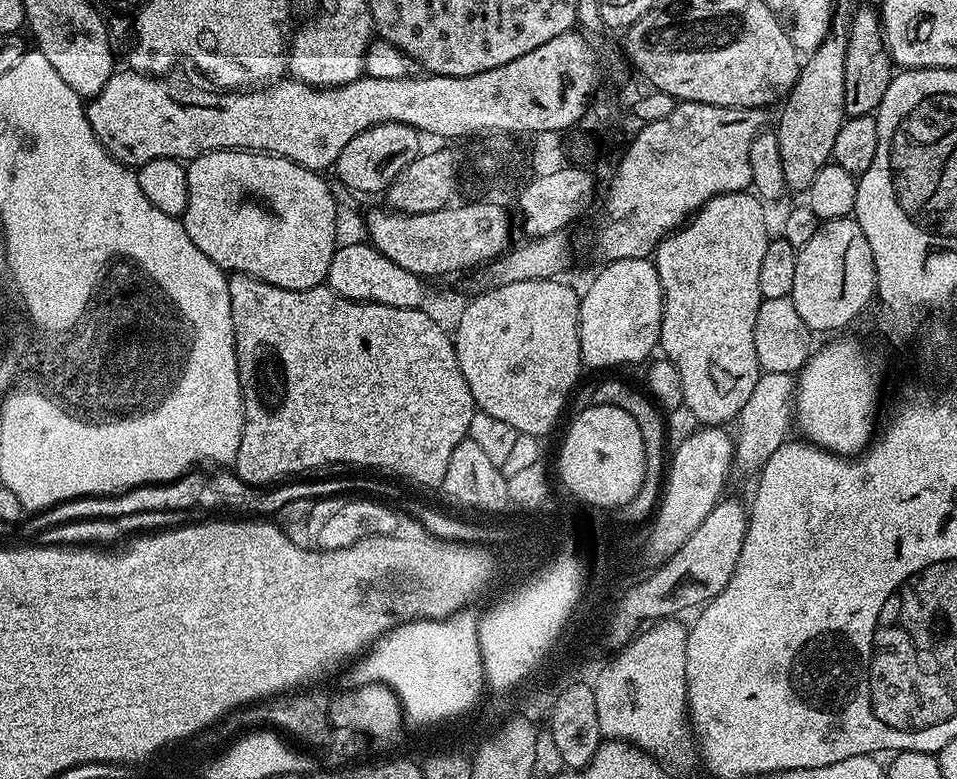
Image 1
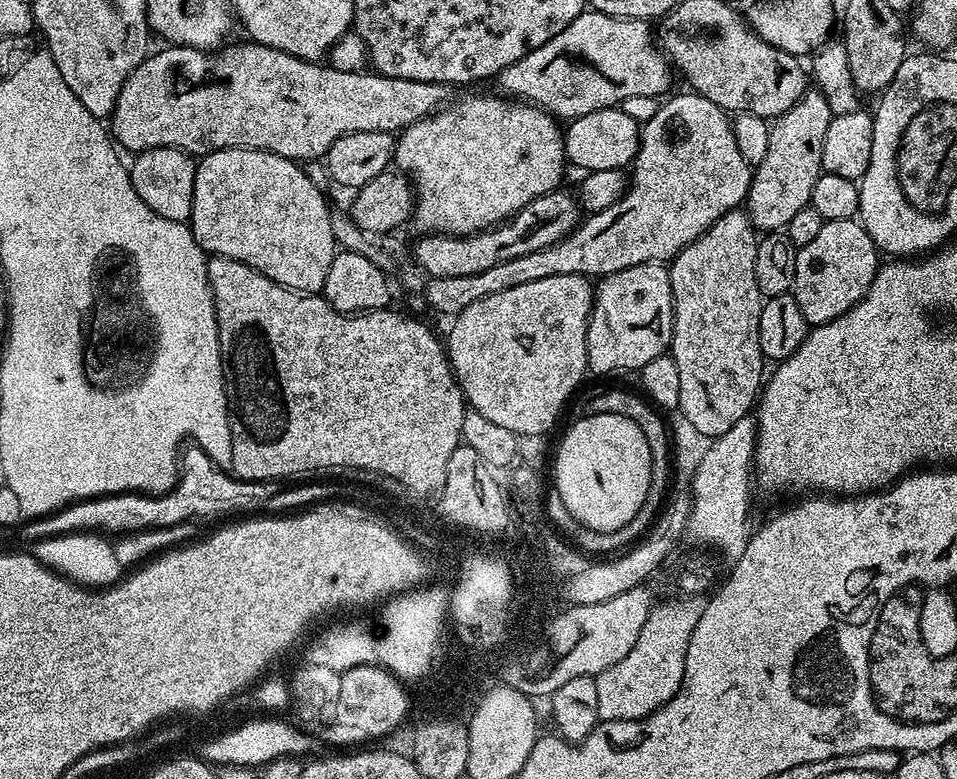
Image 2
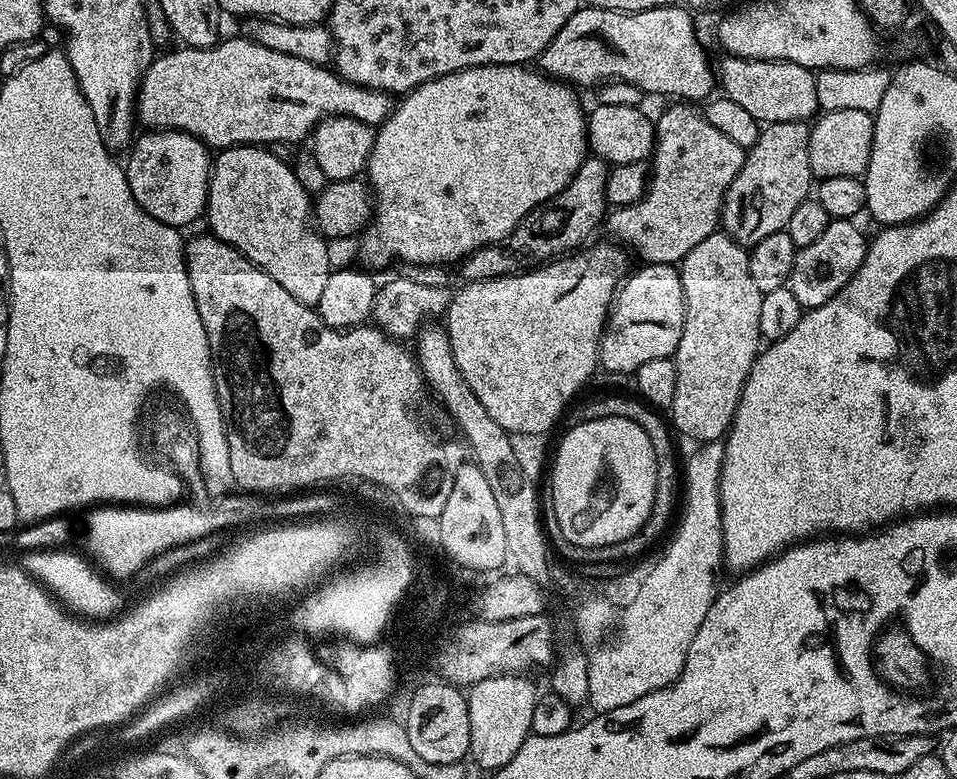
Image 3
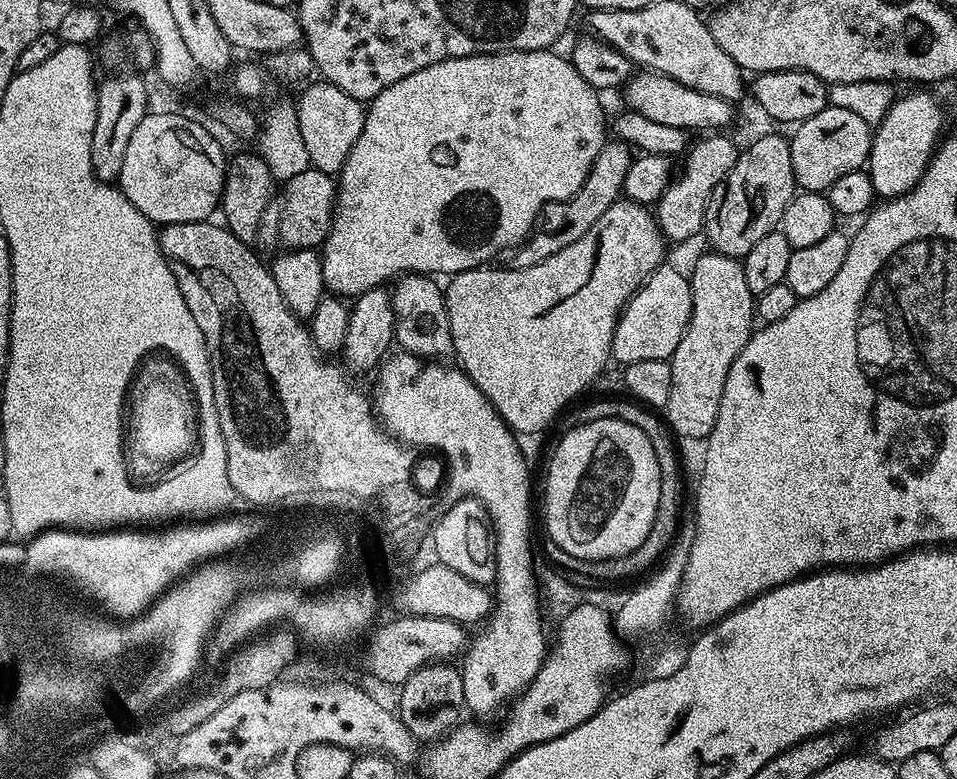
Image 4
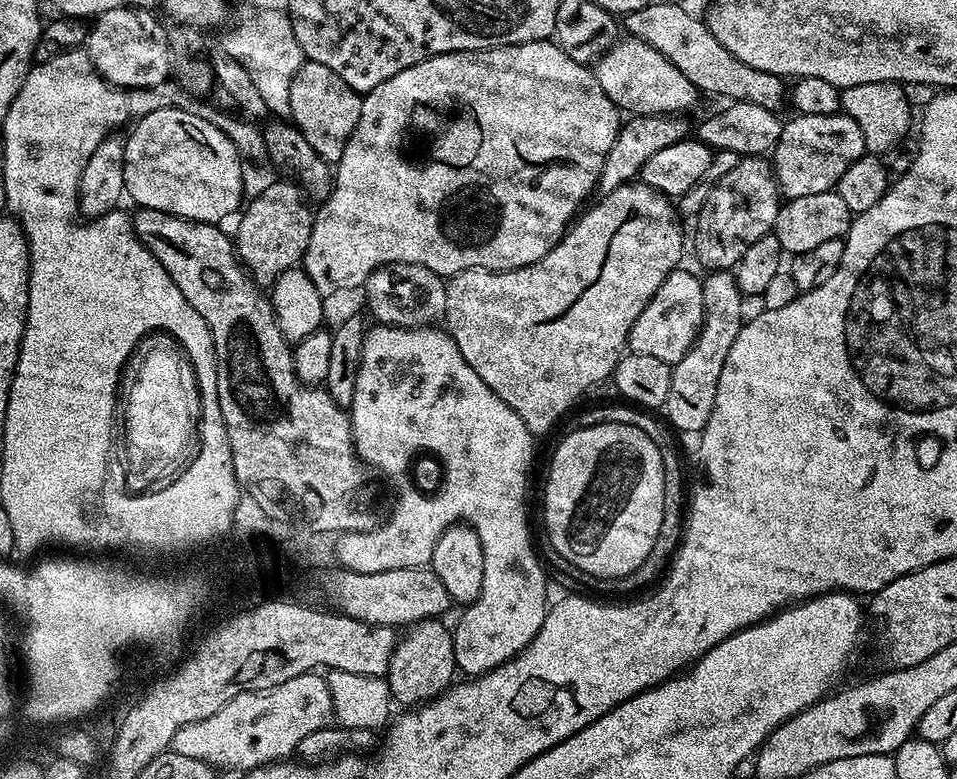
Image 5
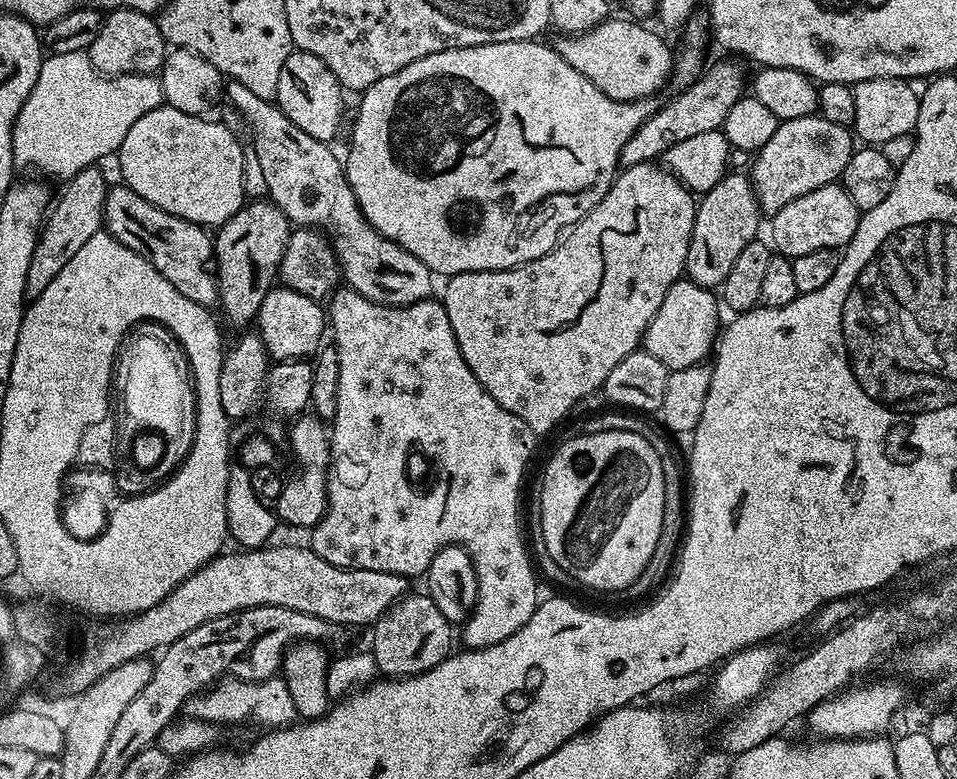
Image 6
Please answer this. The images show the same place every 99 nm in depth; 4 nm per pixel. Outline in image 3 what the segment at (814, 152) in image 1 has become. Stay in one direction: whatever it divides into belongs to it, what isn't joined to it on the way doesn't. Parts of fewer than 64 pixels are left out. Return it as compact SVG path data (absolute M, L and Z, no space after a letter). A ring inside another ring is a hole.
M778 122L760 129L760 137L754 142L754 146L747 149L744 154L742 170L730 182L730 186L724 195L724 205L720 211L720 222L723 231L736 240L739 244L751 246L762 242L766 234L783 232L790 222L790 214L798 210L802 201L809 199L814 188L814 177L810 170L810 138L809 125L804 122Z

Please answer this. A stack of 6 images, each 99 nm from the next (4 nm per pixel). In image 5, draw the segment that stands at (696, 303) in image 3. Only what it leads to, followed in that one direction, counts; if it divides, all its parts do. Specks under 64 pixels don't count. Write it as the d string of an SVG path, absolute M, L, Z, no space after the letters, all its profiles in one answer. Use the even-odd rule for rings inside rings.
M712 270L703 277L704 324L690 350L686 350L683 358L672 365L670 394L662 409L663 415L668 415L667 423L672 423L678 431L693 434L703 432L714 410L714 394L718 394L718 378L722 374L722 366L726 366L726 354L730 354L730 346L734 346L734 338L738 338L743 304L746 304L745 297L741 296L731 271Z

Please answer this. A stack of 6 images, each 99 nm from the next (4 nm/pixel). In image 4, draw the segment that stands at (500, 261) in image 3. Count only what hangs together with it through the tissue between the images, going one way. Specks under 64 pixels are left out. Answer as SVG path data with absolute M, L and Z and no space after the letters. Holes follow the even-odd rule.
M612 138L605 142L598 158L594 158L594 166L590 166L590 174L586 174L586 182L582 182L579 190L563 205L564 213L561 214L556 229L553 232L533 231L524 243L511 249L507 257L509 260L506 260L507 267L526 270L526 266L538 266L538 262L546 262L550 254L566 250L570 242L578 242L578 238L582 238L582 234L586 234L586 230L590 230L590 226L594 226L594 222L598 222L598 218L602 218L602 214L606 214L606 210L610 210L610 206L614 206L616 201L621 199L626 174L633 159L633 149L622 140Z

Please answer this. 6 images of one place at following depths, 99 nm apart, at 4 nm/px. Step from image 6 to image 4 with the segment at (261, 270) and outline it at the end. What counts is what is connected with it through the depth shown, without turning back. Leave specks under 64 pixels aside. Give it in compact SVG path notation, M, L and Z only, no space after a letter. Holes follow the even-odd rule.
M310 167L302 174L283 181L284 193L279 193L278 203L275 205L276 216L280 221L276 224L276 236L284 243L288 250L297 248L319 249L332 228L336 211L337 181L331 175L317 168Z

